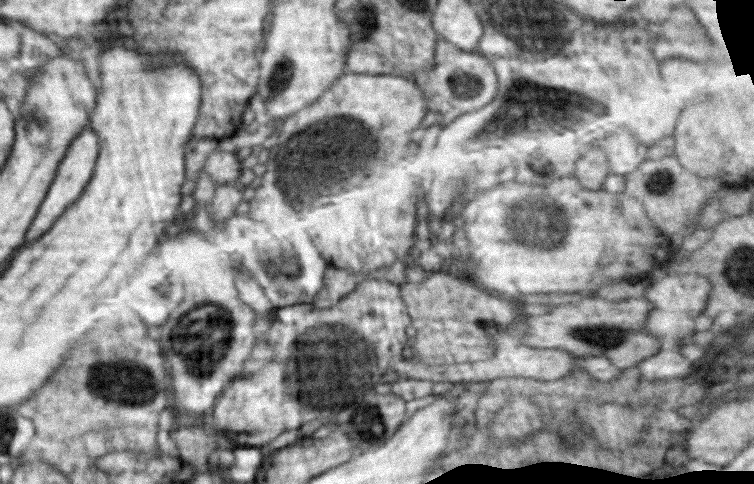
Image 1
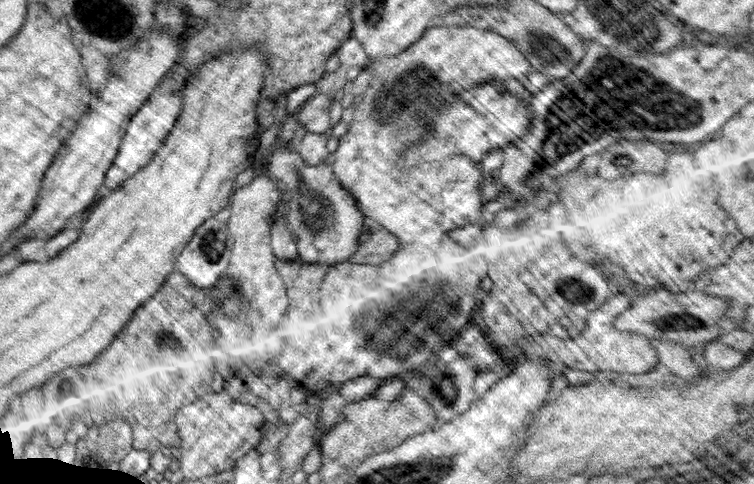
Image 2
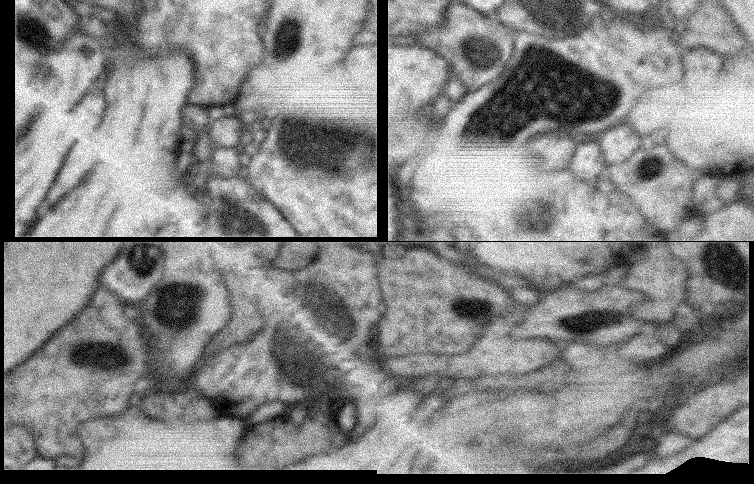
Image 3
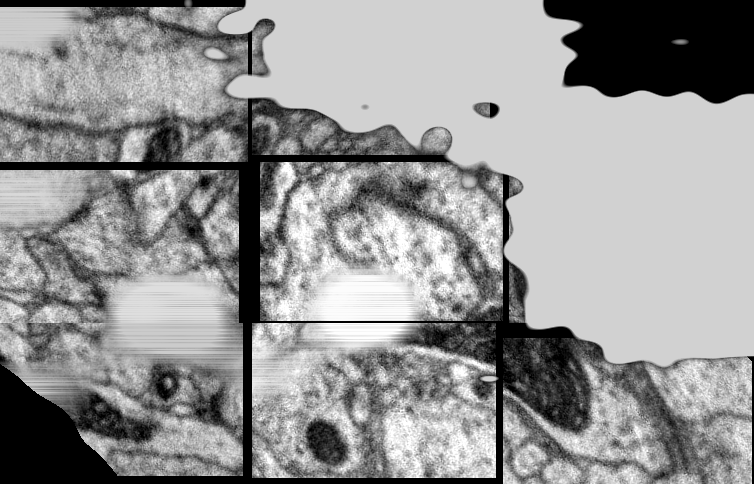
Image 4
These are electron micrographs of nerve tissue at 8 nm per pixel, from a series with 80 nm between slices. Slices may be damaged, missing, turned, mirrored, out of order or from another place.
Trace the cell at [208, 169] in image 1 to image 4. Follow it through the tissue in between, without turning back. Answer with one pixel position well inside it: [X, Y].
[314, 136]

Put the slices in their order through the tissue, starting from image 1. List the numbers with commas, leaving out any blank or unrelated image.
1, 3, 2, 4

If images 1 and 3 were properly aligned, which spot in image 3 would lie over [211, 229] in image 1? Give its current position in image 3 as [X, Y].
[203, 187]

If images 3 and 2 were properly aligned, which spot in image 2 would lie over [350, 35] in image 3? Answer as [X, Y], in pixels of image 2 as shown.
[425, 15]

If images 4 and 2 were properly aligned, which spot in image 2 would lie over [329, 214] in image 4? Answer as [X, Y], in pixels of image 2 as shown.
[375, 164]

